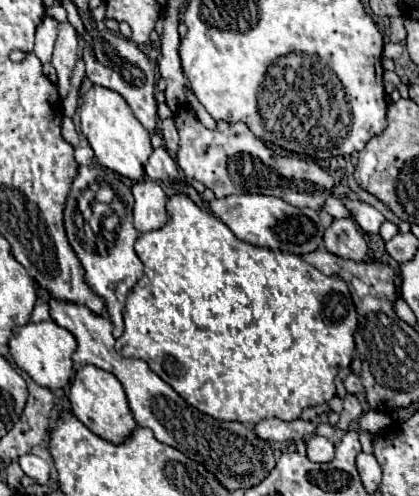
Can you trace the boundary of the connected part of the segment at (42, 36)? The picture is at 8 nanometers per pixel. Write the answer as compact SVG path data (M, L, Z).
M46 16L36 30L34 43L34 53L42 64L51 61L56 36L58 36L58 22Z

